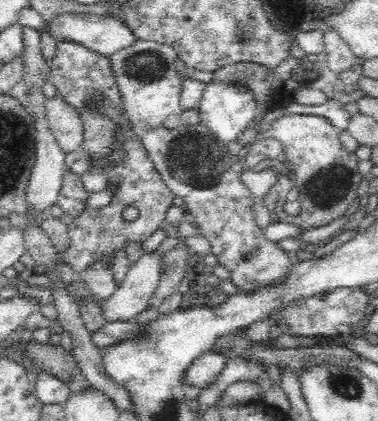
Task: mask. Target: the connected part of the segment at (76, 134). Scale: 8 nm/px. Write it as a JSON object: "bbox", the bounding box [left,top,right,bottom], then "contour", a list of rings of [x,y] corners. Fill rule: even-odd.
{"bbox":[47,96,84,155],"contour":[[[59,96],[47,99],[47,118],[58,146],[66,155],[82,149],[84,128],[78,112]]]}

